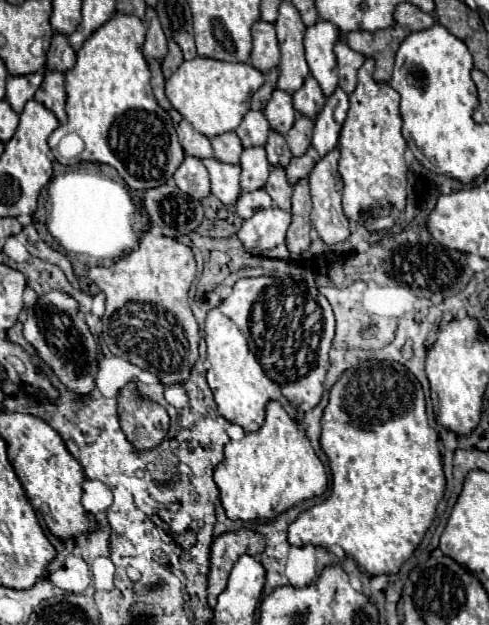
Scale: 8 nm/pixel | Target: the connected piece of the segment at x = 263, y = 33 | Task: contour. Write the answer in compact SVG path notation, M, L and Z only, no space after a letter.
M265 21L253 25L253 51L251 65L261 73L267 73L279 65L279 45L275 37L275 27Z

